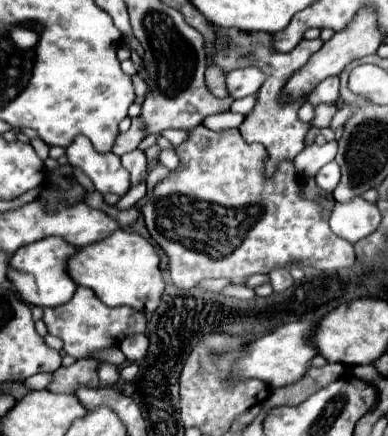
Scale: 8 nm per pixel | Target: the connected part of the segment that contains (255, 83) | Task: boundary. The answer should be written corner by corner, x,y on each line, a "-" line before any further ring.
255,66
233,70
233,72
227,74
229,96
233,100
239,100
239,98
257,94
259,88
261,88
261,84
263,84
263,80
265,80
263,72
259,72
259,68
255,68

